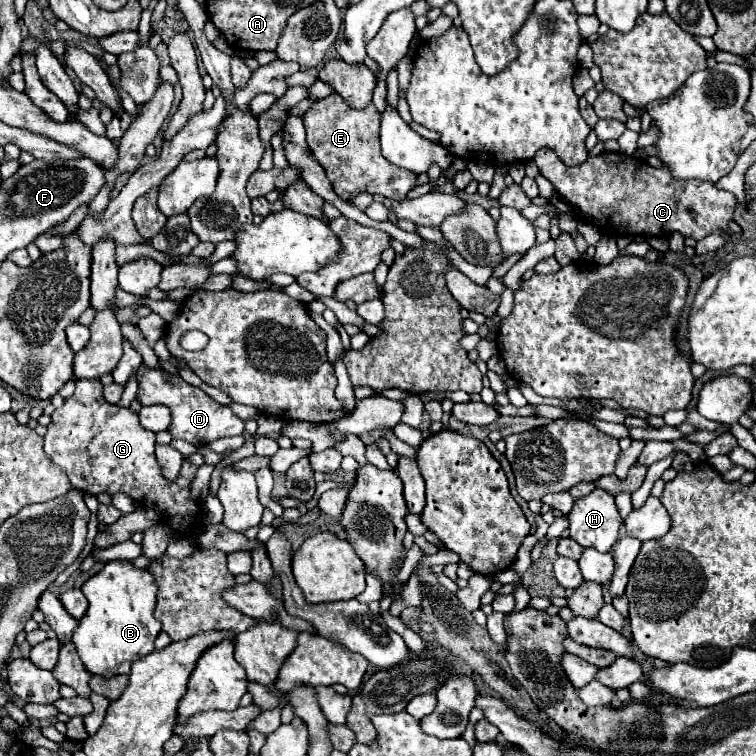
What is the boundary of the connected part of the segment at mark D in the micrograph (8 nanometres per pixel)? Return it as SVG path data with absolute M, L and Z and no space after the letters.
M146 363L140 365L140 369L136 371L136 377L138 377L138 385L140 385L136 399L140 401L140 405L162 403L172 411L172 423L170 423L168 431L174 439L184 439L184 441L200 447L200 445L206 445L206 443L222 439L222 437L242 435L244 421L240 417L236 417L230 407L216 403L198 387L186 383L182 377L172 375L164 369L152 369Z

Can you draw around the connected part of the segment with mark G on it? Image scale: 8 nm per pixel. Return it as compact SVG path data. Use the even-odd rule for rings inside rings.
M98 379L76 381L74 395L52 413L52 423L44 435L44 451L50 455L52 463L68 473L68 479L76 489L90 495L124 493L142 507L160 513L164 517L162 521L168 523L174 517L200 517L202 505L190 497L198 467L192 465L190 459L184 459L178 477L168 481L154 455L156 435L140 427L138 415L132 409L104 403L102 387L104 385Z

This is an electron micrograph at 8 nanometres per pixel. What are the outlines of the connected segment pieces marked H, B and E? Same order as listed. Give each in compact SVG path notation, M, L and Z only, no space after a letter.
M594 489L590 495L576 499L570 511L570 537L580 547L592 547L608 553L618 539L622 517L614 503L614 495Z
M110 561L82 585L82 593L90 607L72 635L82 663L92 675L128 675L136 659L154 651L154 639L160 633L160 623L152 615L156 605L156 583L152 575L132 567L130 561Z
M332 93L326 99L316 101L302 115L302 123L306 127L308 147L324 167L338 197L352 201L358 193L366 191L370 195L380 193L392 201L402 201L406 193L416 187L416 175L388 163L384 155L380 155L380 115L372 103L368 109L356 111Z

